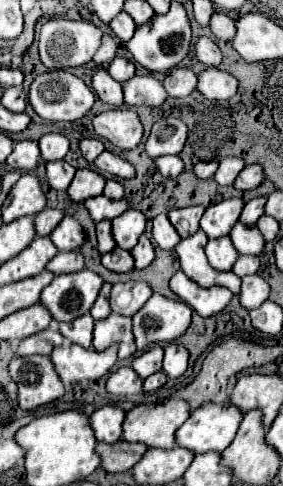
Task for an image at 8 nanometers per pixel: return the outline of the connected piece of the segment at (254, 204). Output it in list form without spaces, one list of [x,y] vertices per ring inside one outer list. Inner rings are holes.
[[[254,197],[250,199],[244,209],[242,209],[242,215],[240,215],[240,221],[246,223],[246,225],[254,225],[260,215],[264,213],[264,203],[266,203],[266,197]]]

